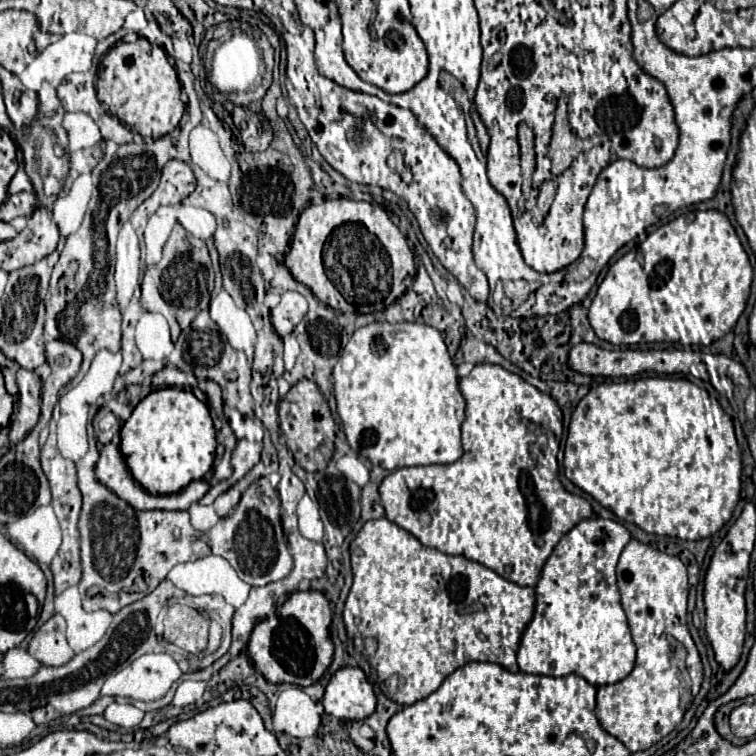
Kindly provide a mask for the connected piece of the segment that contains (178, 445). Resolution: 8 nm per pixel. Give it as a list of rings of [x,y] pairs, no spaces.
[[[160,388],[152,390],[146,398],[138,402],[130,418],[120,430],[120,450],[126,466],[136,482],[140,482],[152,494],[172,494],[186,488],[192,480],[204,478],[204,474],[214,464],[216,454],[216,430],[208,406],[200,402],[192,392],[180,388]]]

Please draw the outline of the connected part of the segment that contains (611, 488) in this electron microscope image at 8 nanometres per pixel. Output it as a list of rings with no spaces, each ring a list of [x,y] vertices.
[[[686,378],[605,381],[592,388],[572,412],[564,446],[564,474],[572,484],[644,532],[682,540],[708,538],[732,518],[740,500],[742,469],[732,418],[705,389]]]

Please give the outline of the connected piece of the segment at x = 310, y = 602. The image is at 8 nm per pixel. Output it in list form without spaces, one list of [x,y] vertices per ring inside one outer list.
[[[296,590],[284,604],[276,608],[274,614],[266,616],[254,626],[248,642],[248,654],[268,682],[310,686],[326,672],[332,662],[334,646],[328,632],[330,622],[332,608],[322,592]]]

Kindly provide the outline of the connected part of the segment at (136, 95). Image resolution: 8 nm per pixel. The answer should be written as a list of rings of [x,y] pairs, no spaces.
[[[138,38],[132,44],[118,42],[104,54],[98,66],[96,92],[110,114],[118,116],[132,132],[154,140],[170,134],[186,110],[180,100],[182,86],[176,70],[168,62],[166,52],[160,46],[152,46],[146,38]]]

